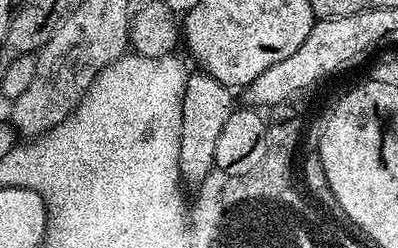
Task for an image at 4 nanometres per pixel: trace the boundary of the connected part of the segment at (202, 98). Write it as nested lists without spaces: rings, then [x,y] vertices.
[[[203,72],[189,73],[184,79],[184,95],[182,96],[182,140],[180,141],[180,177],[185,183],[204,182],[208,178],[208,173],[213,173],[216,157],[214,151],[218,148],[218,136],[222,136],[222,128],[230,120],[234,113],[232,106],[231,89],[218,84],[216,80]]]

